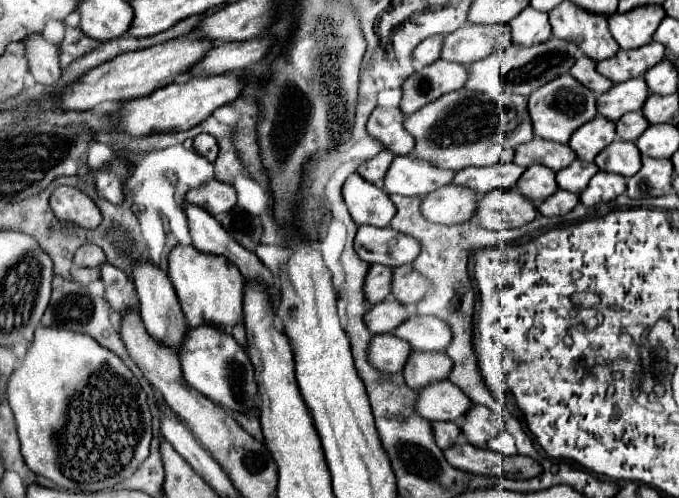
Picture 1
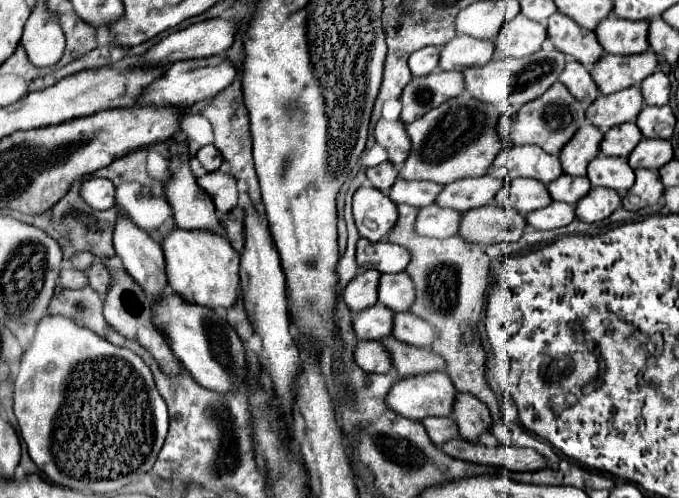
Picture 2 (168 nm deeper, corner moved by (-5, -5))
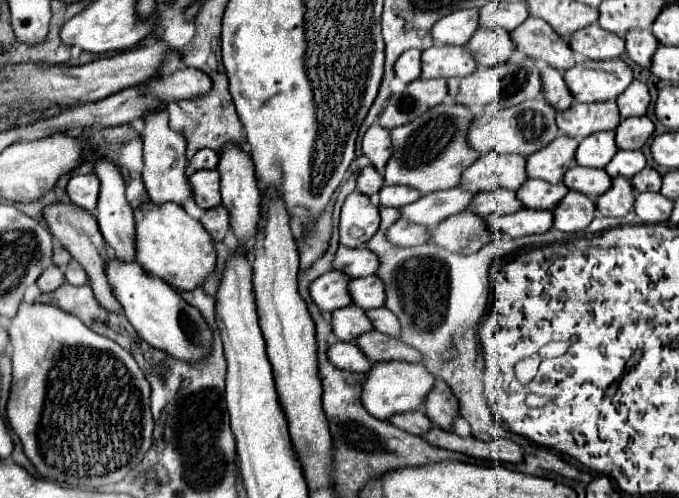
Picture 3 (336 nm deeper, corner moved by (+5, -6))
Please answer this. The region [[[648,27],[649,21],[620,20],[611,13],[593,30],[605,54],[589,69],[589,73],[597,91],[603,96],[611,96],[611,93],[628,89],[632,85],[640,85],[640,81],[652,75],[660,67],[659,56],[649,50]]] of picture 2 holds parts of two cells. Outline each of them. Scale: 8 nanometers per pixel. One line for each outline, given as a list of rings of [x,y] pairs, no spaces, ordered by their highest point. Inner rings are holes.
[[[611,13],[593,31],[605,54],[626,56],[649,50],[648,27],[649,21],[620,20]]]
[[[651,50],[635,55],[604,54],[589,69],[593,84],[603,96],[640,85],[640,81],[656,72],[660,67],[660,58]]]

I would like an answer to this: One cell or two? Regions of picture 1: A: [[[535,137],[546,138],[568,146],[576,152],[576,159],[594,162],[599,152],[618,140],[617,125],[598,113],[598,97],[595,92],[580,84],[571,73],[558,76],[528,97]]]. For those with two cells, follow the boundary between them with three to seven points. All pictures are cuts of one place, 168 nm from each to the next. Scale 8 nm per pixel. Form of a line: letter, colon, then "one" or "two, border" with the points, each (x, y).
A: two, border (598, 113), (594, 118), (584, 123), (568, 139), (568, 143)

